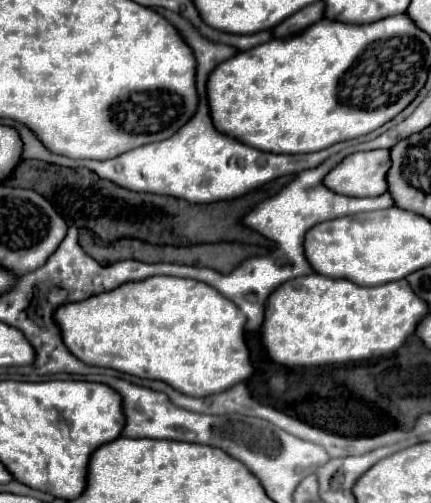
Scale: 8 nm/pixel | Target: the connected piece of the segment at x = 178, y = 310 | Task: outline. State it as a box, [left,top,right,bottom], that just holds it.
[54,276,252,398]

